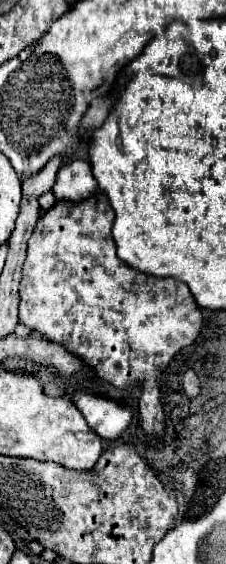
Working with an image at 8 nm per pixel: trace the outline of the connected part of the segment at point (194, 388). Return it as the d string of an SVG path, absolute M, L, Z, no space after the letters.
M190 369L184 373L184 379L182 379L182 391L188 399L194 399L200 391L200 381L198 381L198 375Z

